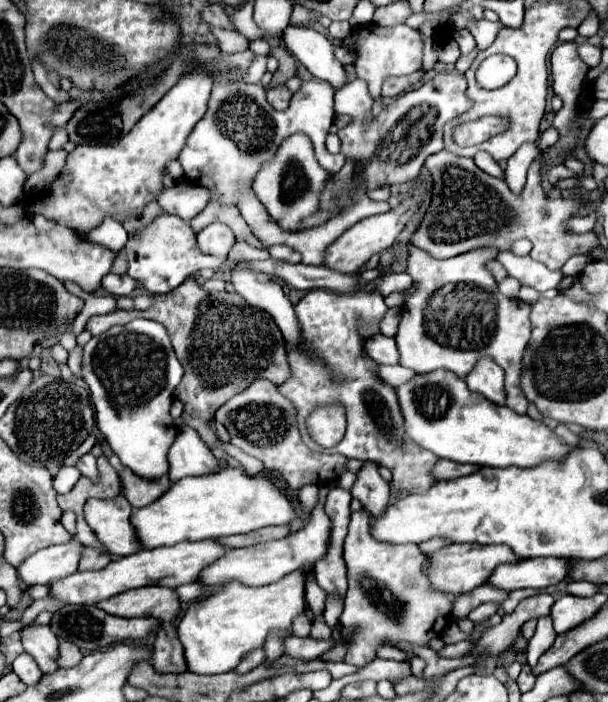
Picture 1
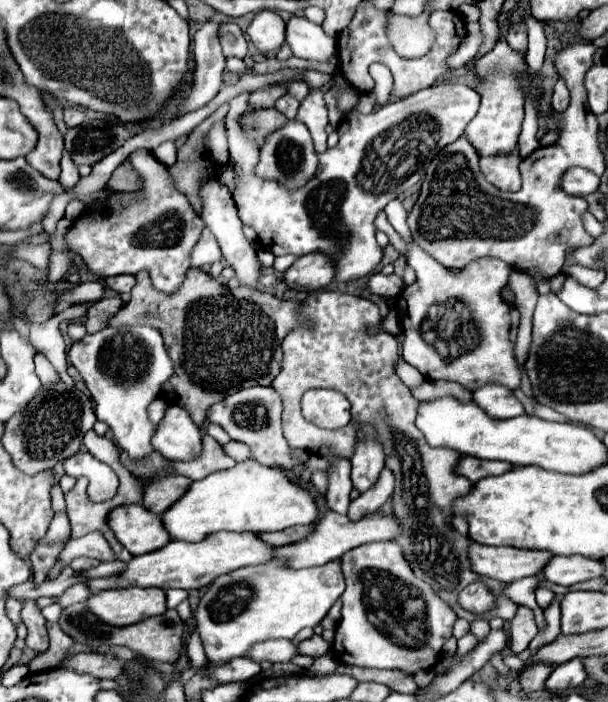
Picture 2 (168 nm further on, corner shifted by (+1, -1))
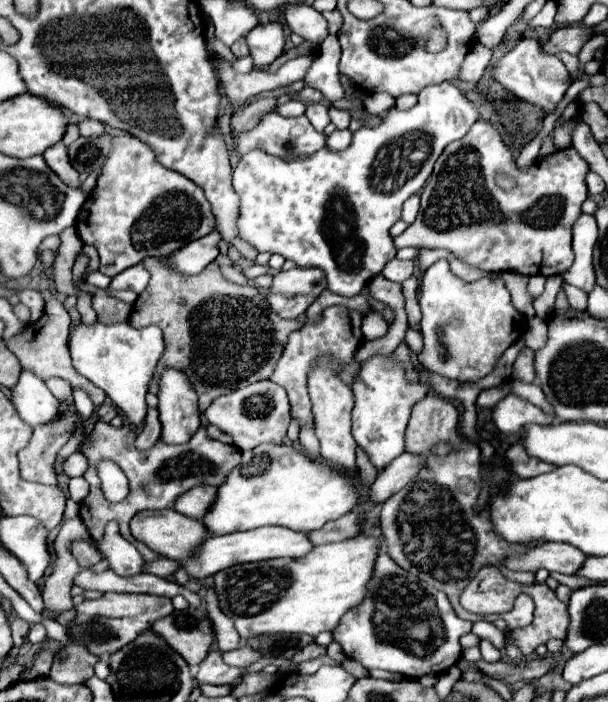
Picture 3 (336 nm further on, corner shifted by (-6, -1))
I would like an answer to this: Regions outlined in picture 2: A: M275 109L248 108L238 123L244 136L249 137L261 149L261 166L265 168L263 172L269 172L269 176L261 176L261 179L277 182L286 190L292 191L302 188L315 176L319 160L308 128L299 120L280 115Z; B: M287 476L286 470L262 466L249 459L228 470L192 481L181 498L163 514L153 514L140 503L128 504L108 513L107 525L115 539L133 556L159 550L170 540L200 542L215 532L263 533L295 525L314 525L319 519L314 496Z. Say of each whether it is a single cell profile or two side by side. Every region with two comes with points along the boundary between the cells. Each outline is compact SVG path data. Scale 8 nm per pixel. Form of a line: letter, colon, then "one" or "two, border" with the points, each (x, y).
A: two, border (288, 119), (283, 126), (276, 129), (264, 141), (261, 148)
B: two, border (160, 515), (162, 525), (172, 539)

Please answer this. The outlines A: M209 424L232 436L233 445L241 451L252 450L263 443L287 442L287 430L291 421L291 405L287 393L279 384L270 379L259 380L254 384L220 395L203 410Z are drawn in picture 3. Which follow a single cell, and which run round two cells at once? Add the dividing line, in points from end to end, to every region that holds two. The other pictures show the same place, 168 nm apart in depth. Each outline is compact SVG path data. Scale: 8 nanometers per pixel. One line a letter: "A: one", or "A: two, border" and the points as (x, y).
A: one

